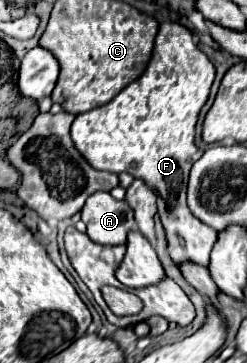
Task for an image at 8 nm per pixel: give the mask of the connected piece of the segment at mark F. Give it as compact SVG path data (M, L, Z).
M165 22L161 24L159 34L155 38L153 56L149 60L147 70L135 82L123 88L109 104L89 110L85 114L79 114L71 126L71 138L73 138L75 148L79 150L79 154L87 158L87 162L91 162L91 166L95 166L95 170L107 170L113 174L129 172L133 178L143 180L151 190L157 192L159 218L167 232L169 254L177 264L181 264L183 260L193 260L201 266L207 266L209 252L213 244L217 242L217 230L213 230L205 222L199 222L199 218L191 214L187 206L187 198L185 198L189 170L193 162L203 154L195 146L193 138L195 138L195 124L197 124L199 112L209 98L213 78L215 78L215 66L195 46L193 34L181 24Z

